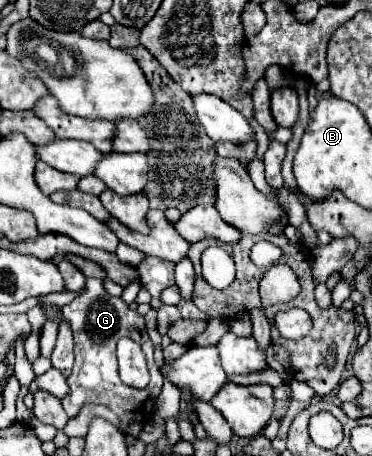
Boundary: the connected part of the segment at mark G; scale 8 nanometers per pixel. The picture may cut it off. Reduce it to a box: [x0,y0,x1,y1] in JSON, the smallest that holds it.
[61,279,163,427]

